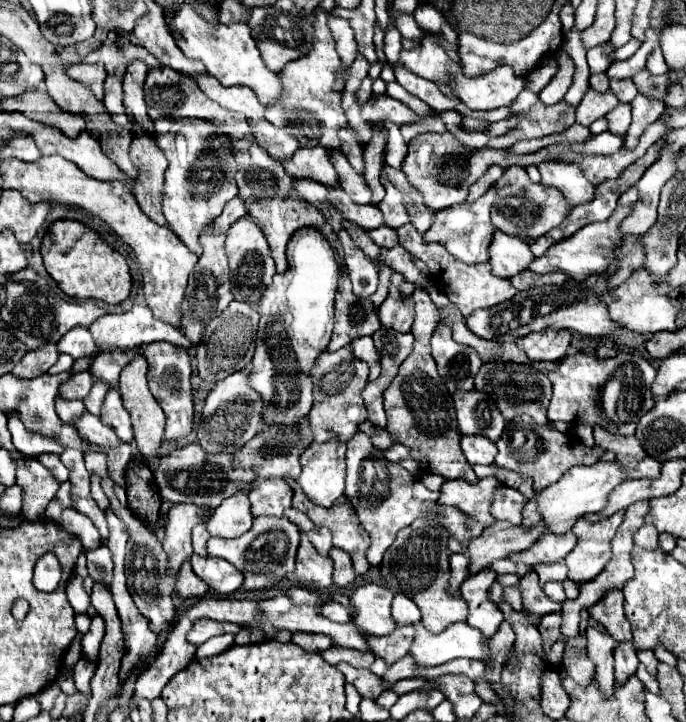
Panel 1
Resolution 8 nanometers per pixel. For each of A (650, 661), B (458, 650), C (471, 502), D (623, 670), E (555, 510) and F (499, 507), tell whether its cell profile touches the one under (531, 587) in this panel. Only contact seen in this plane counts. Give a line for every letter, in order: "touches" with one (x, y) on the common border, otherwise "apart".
A: apart
B: apart
C: apart
D: apart
E: apart
F: apart

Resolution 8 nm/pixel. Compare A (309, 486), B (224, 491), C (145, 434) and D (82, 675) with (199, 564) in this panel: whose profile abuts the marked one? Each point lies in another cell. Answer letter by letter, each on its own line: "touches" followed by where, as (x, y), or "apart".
A: apart
B: apart
C: apart
D: apart

